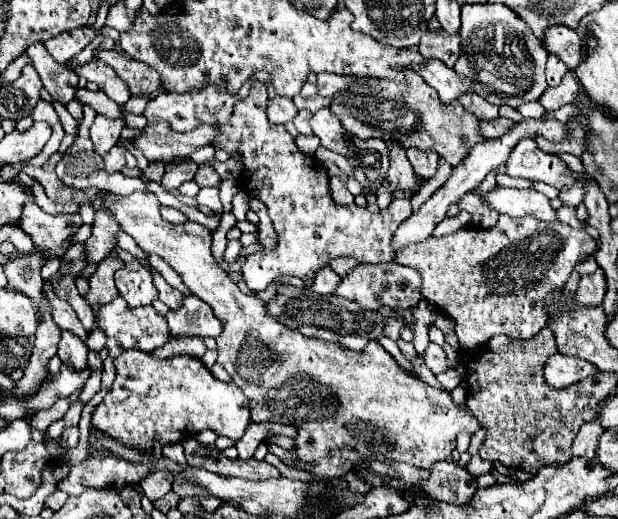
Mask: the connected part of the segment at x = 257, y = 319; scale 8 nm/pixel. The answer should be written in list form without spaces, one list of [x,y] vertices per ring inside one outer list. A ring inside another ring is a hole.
[[[99,192],[97,198],[103,200],[103,208],[117,220],[123,232],[133,236],[143,252],[161,256],[173,266],[189,286],[189,290],[207,302],[215,316],[221,320],[223,332],[217,340],[217,362],[227,370],[231,380],[249,398],[251,422],[279,422],[297,428],[293,450],[289,450],[299,462],[309,464],[311,474],[319,478],[345,476],[347,470],[359,460],[381,452],[387,460],[405,462],[417,468],[431,468],[435,462],[447,460],[455,450],[455,436],[459,432],[475,434],[481,424],[467,410],[467,406],[455,404],[447,390],[429,386],[421,378],[403,370],[395,358],[383,350],[379,342],[369,342],[365,350],[341,350],[333,342],[321,338],[305,338],[301,332],[291,330],[277,320],[269,318],[263,308],[263,300],[257,296],[243,294],[229,274],[219,268],[211,254],[211,230],[197,224],[171,224],[161,218],[159,202],[153,192],[133,192],[129,196],[113,196],[109,192]]]

